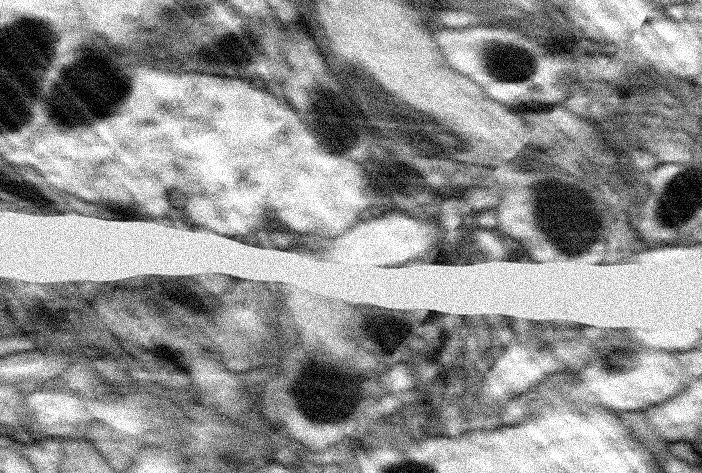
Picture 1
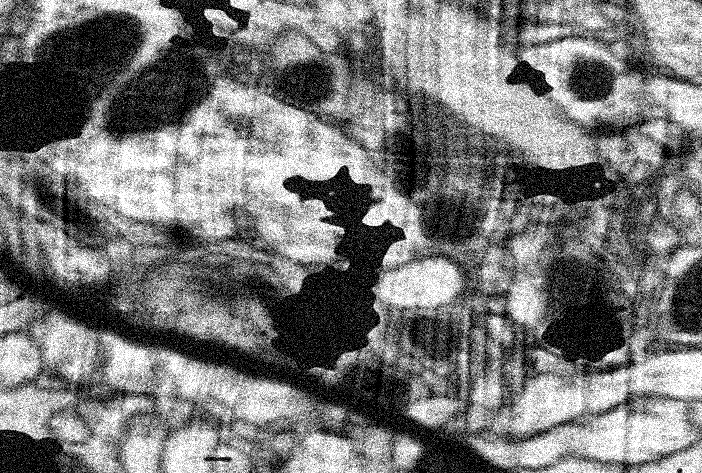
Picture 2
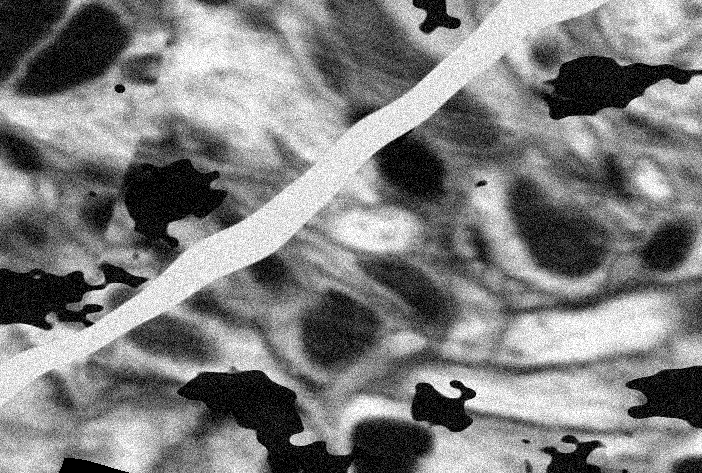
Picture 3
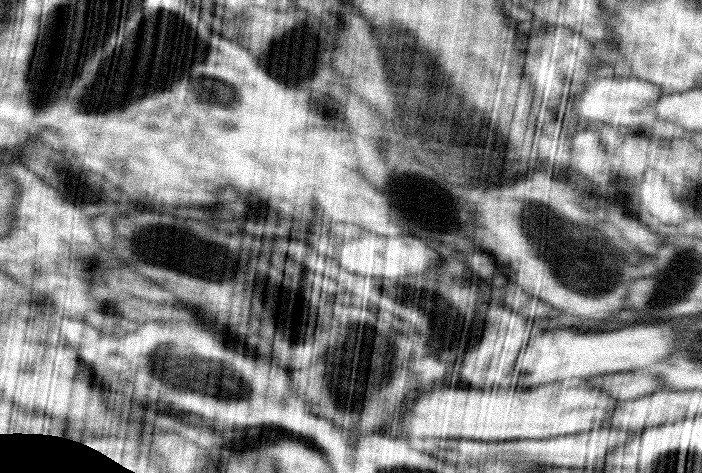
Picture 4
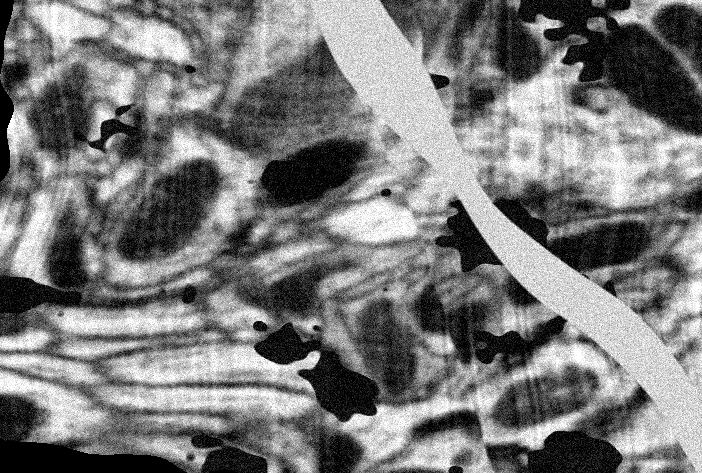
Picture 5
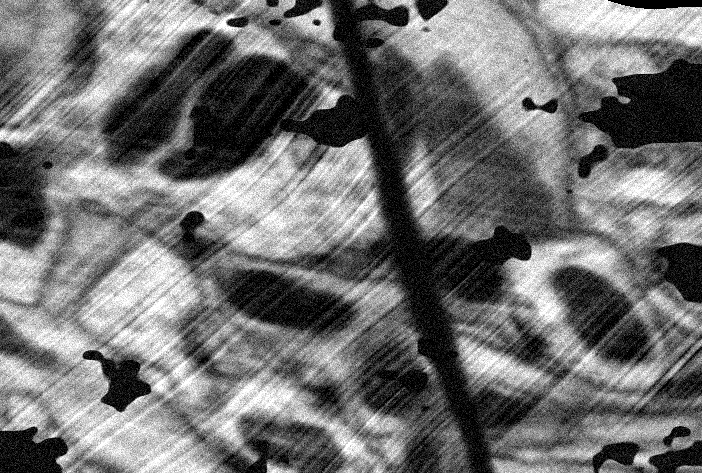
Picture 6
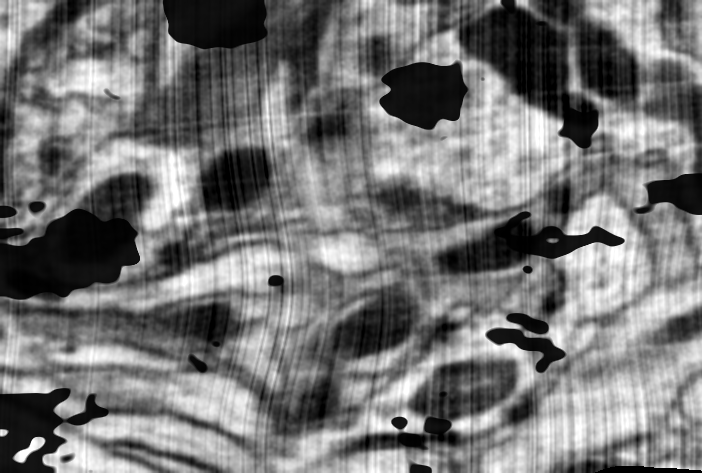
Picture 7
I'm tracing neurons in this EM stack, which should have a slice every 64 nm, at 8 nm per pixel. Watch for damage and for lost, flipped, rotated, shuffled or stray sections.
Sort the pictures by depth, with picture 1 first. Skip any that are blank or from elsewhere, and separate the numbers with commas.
1, 2, 3, 4, 5, 6, 7

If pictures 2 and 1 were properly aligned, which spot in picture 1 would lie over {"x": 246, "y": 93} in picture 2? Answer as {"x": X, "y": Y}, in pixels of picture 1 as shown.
{"x": 169, "y": 75}

